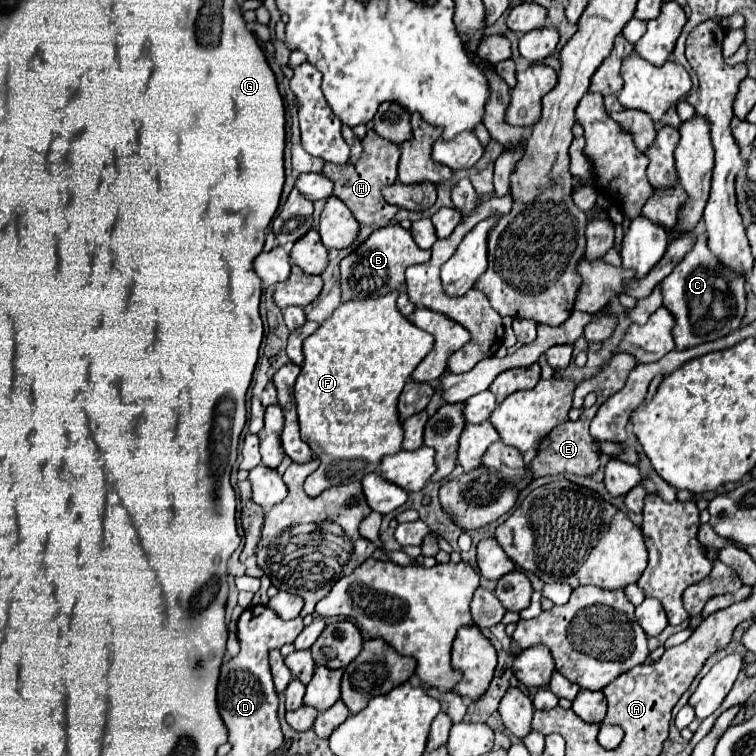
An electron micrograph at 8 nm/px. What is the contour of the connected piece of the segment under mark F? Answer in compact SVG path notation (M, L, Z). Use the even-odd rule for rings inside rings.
M388 293L378 299L342 303L332 317L304 339L304 365L294 385L294 397L298 405L300 435L322 461L304 483L304 491L310 497L320 495L334 485L360 481L364 475L378 469L384 455L396 455L402 451L404 429L398 415L398 397L412 371L432 351L434 337L418 329L398 311L396 297L398 293Z

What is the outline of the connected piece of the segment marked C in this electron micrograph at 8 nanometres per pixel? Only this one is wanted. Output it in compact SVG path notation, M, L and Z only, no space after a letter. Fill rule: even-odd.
M702 233L696 237L694 249L662 281L662 291L664 305L676 319L672 335L678 351L696 347L712 339L720 339L730 331L736 331L746 313L746 291L742 275L726 271L726 267L722 267L718 259L714 259Z

